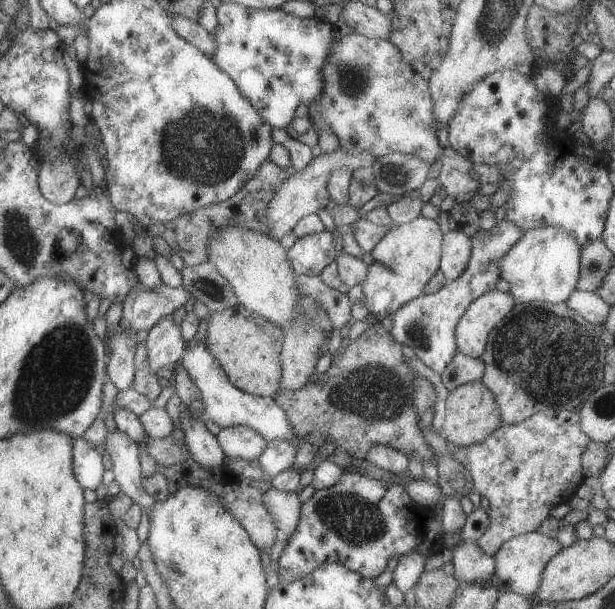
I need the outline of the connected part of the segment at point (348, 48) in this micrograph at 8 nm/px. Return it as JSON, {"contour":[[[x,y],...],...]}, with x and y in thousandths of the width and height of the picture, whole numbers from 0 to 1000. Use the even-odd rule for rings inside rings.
{"contour":[[[571,51],[566,56],[559,56],[546,64],[540,66],[537,72],[538,79],[535,89],[530,92],[528,105],[520,112],[520,123],[524,125],[525,141],[522,154],[517,163],[506,166],[501,171],[501,189],[506,200],[506,207],[509,212],[515,215],[519,212],[532,212],[538,220],[543,220],[550,230],[550,240],[559,243],[564,250],[584,250],[584,248],[597,248],[603,256],[613,259],[637,250],[654,250],[665,251],[670,255],[678,255],[685,263],[694,264],[698,269],[704,266],[717,266],[720,278],[712,286],[712,302],[714,305],[720,305],[724,309],[724,315],[727,320],[738,325],[743,333],[761,333],[766,325],[769,325],[769,319],[776,315],[776,309],[782,304],[782,300],[767,287],[767,273],[769,268],[756,258],[751,258],[745,250],[740,250],[733,241],[727,241],[724,245],[714,240],[711,230],[711,204],[702,195],[702,164],[698,158],[696,149],[696,133],[688,131],[678,120],[668,115],[668,110],[654,97],[650,90],[649,80],[644,76],[639,76],[636,69],[629,64],[615,64],[615,62],[600,62],[590,57],[582,57]]]}

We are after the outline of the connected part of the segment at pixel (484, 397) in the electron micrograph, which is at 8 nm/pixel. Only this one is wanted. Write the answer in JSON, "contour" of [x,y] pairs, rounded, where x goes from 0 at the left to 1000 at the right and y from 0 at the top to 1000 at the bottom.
{"contour":[[[782,626],[761,627],[738,637],[722,660],[722,695],[717,716],[727,727],[763,732],[789,722],[816,693],[802,645]]]}

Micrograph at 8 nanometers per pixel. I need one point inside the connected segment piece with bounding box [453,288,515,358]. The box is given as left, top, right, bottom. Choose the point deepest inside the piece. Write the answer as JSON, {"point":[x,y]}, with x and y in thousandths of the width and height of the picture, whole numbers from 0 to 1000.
{"point":[764,547]}

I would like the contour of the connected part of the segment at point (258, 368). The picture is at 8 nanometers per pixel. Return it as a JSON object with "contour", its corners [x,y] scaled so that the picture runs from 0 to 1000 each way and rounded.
{"contour":[[[385,498],[340,521],[330,562],[366,609],[372,627],[392,644],[441,652],[454,640],[459,540],[450,534]]]}

